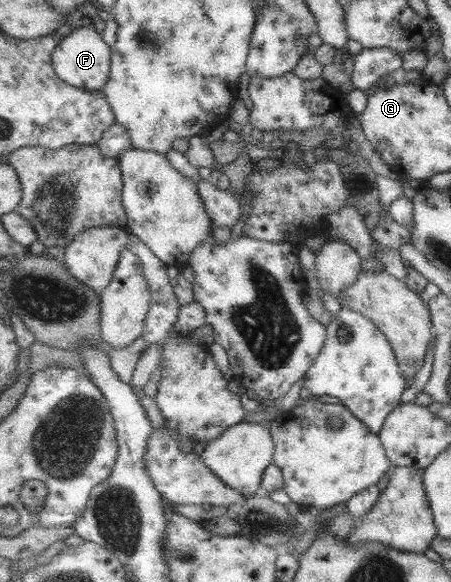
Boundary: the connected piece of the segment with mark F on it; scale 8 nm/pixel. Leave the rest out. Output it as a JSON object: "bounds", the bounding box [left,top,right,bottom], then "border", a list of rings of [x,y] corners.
{"bounds":[54,27,112,90],"border":[[[81,27],[69,37],[63,37],[61,45],[54,54],[54,66],[57,74],[74,87],[85,90],[103,90],[112,77],[112,44],[103,39],[103,35],[93,27]]]}

